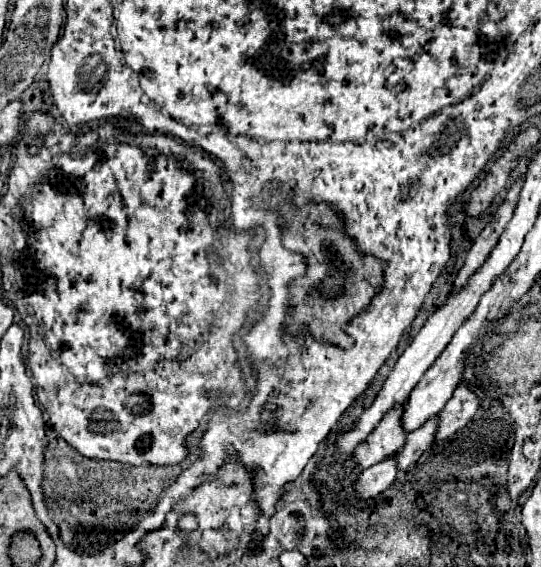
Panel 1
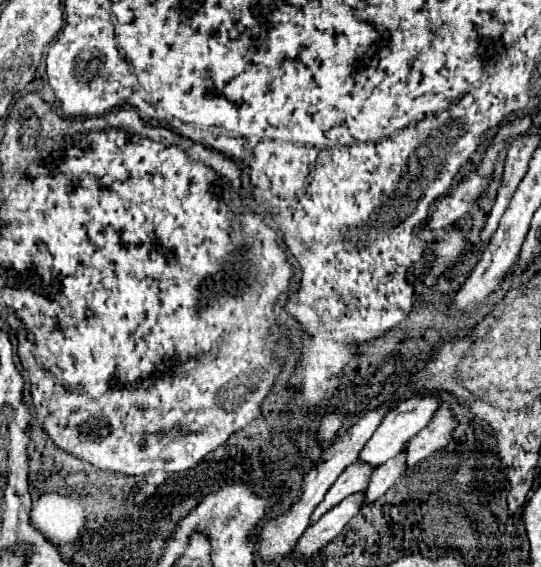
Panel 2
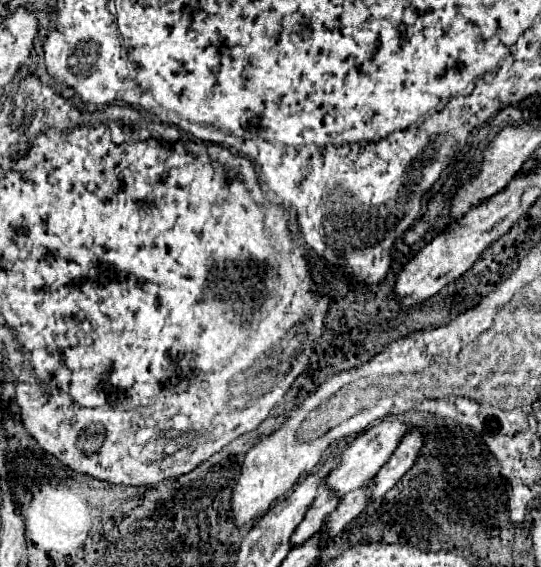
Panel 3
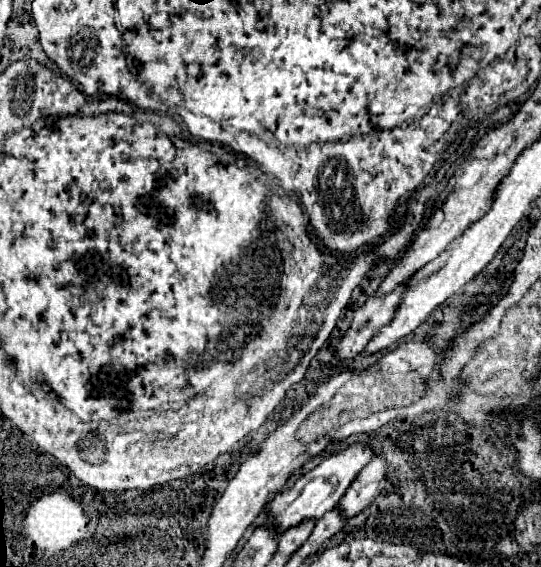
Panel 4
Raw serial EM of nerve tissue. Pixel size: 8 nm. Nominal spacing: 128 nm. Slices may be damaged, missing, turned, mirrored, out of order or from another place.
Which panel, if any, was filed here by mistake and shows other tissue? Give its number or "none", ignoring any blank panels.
none

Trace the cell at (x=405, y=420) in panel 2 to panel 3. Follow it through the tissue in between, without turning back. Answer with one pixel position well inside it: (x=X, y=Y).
(x=366, y=454)

